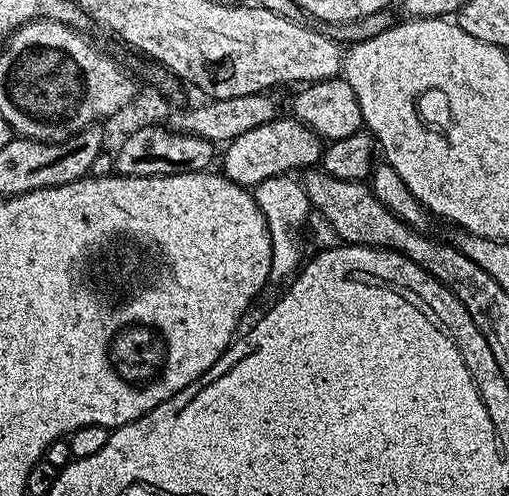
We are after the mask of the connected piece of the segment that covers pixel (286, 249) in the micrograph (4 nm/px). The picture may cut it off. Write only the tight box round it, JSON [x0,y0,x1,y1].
[252,174,312,285]

